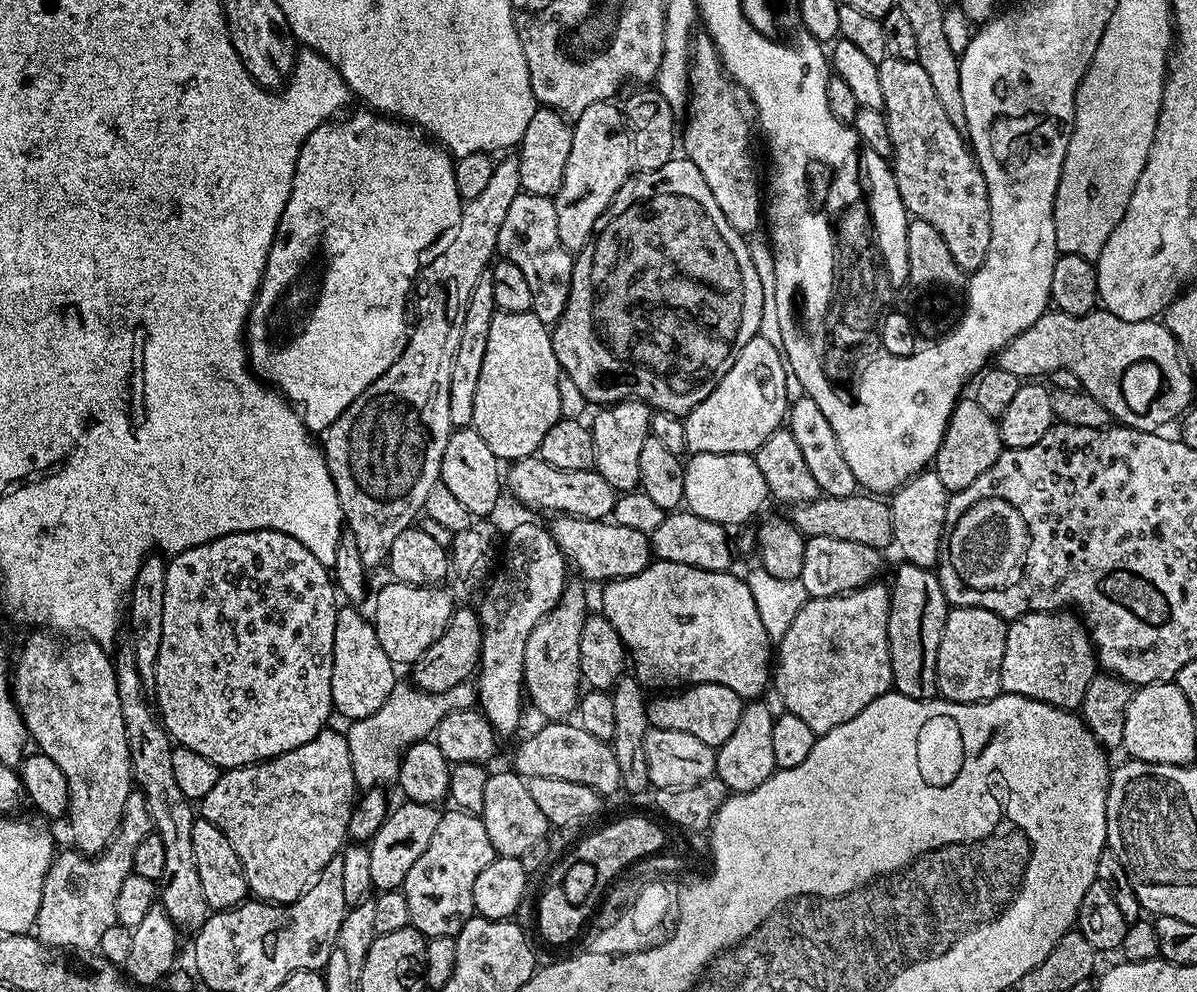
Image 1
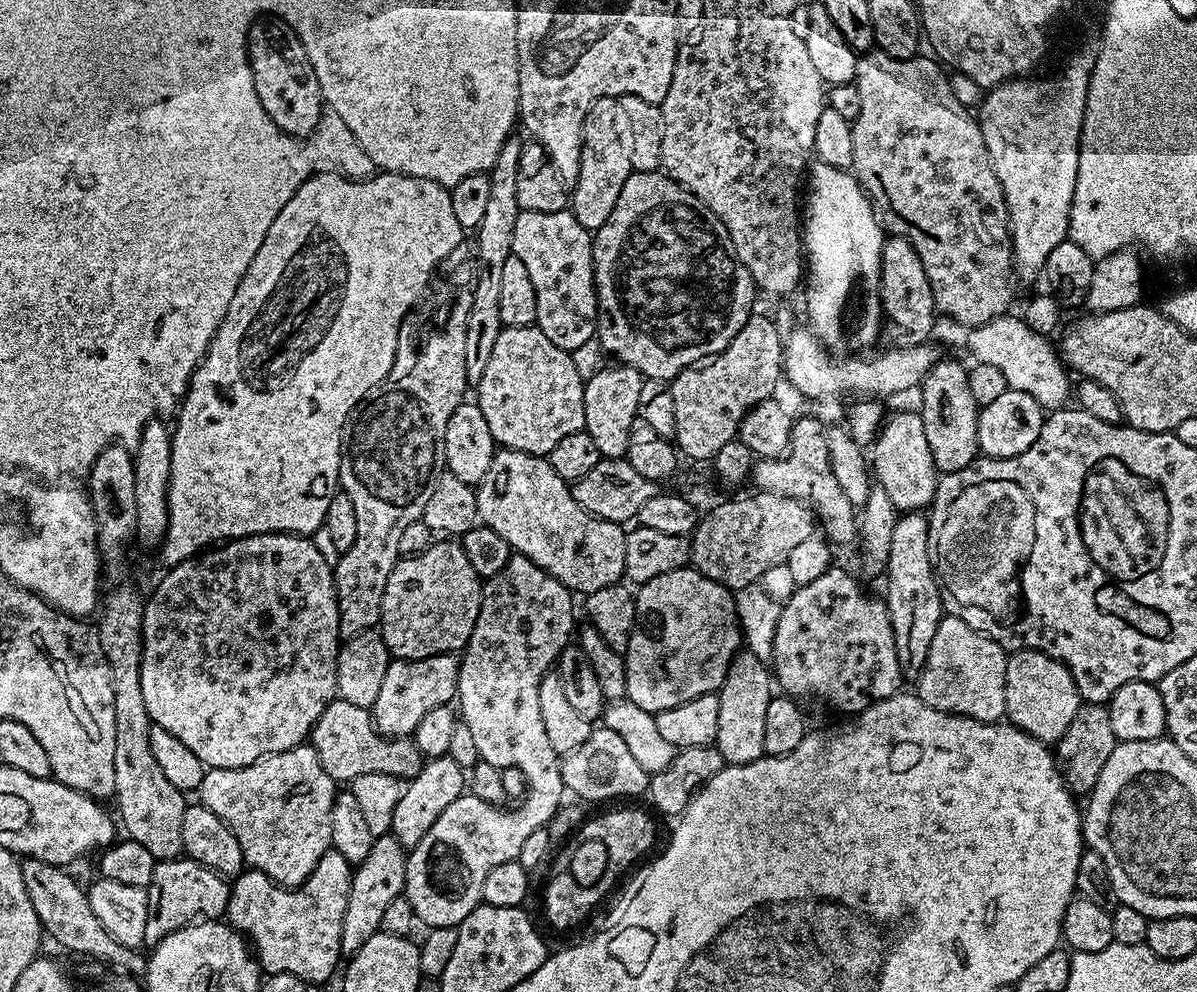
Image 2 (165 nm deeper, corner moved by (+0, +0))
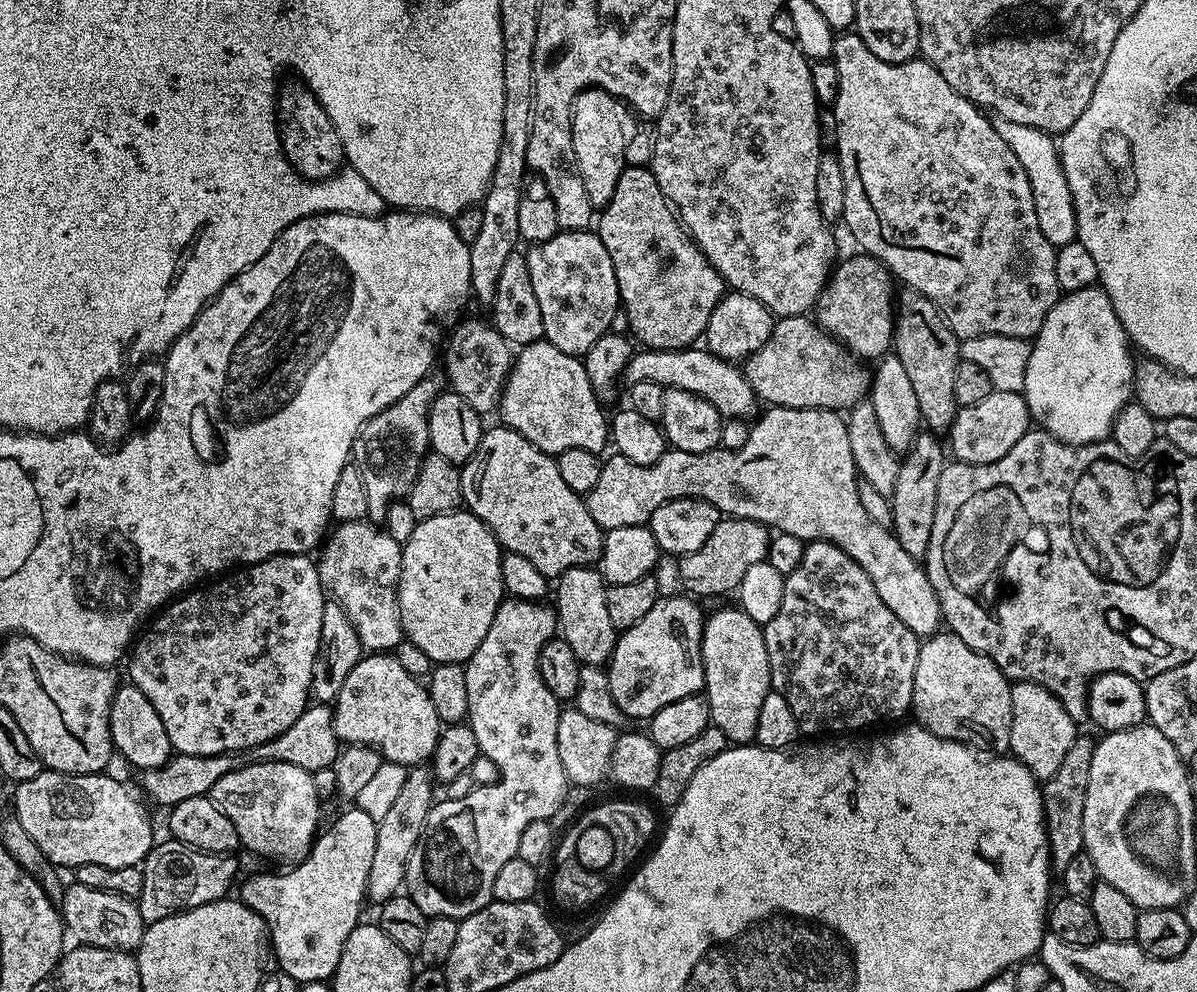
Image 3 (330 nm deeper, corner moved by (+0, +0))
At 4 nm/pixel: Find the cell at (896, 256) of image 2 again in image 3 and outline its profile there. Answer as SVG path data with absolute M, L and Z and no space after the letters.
M867 254L841 259L832 269L831 277L814 305L814 320L829 335L835 337L855 357L864 362L875 362L894 344L894 292L888 285L890 273L879 260Z

